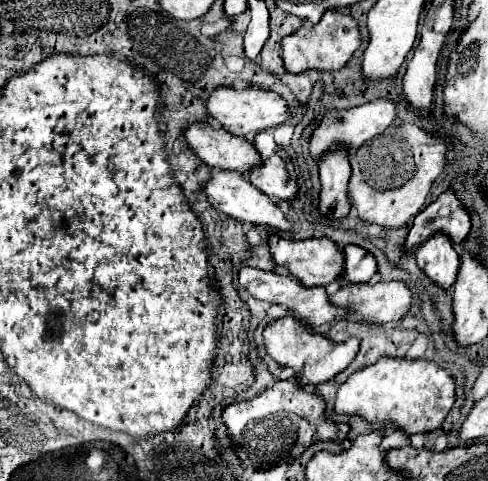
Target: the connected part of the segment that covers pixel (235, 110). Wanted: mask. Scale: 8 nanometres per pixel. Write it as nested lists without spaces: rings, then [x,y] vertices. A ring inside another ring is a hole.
[[[254,84],[246,86],[246,88],[234,88],[234,86],[220,86],[214,88],[212,94],[206,100],[206,110],[208,114],[218,120],[230,134],[236,136],[244,136],[244,138],[252,138],[256,132],[264,130],[264,128],[274,128],[282,122],[286,122],[290,118],[288,114],[288,104],[286,100],[272,92],[272,90],[264,90],[258,88]]]

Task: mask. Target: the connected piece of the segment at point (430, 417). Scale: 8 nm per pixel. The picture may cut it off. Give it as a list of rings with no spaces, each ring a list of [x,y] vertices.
[[[382,358],[376,364],[356,370],[336,394],[334,414],[362,416],[368,422],[394,424],[400,432],[412,436],[440,428],[454,404],[454,378],[428,360]]]

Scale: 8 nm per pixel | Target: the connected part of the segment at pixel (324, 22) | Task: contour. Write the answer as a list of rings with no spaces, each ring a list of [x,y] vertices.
[[[328,10],[320,18],[316,26],[308,28],[298,28],[294,34],[286,36],[282,40],[282,60],[286,72],[306,72],[310,68],[316,70],[340,70],[354,50],[360,46],[360,32],[358,24],[350,14],[342,14],[338,10]]]

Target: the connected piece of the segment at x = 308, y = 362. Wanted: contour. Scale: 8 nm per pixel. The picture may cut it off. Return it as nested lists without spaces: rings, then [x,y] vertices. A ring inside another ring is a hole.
[[[286,316],[286,318],[278,318],[278,320],[272,320],[264,332],[264,346],[266,346],[266,352],[268,356],[278,362],[280,366],[284,368],[292,368],[296,372],[296,380],[302,384],[302,386],[316,386],[316,384],[322,384],[326,380],[332,380],[338,372],[342,372],[356,356],[358,352],[358,340],[356,338],[350,338],[342,344],[336,344],[320,334],[316,334],[312,328],[304,326],[300,320],[292,318],[292,316]]]

